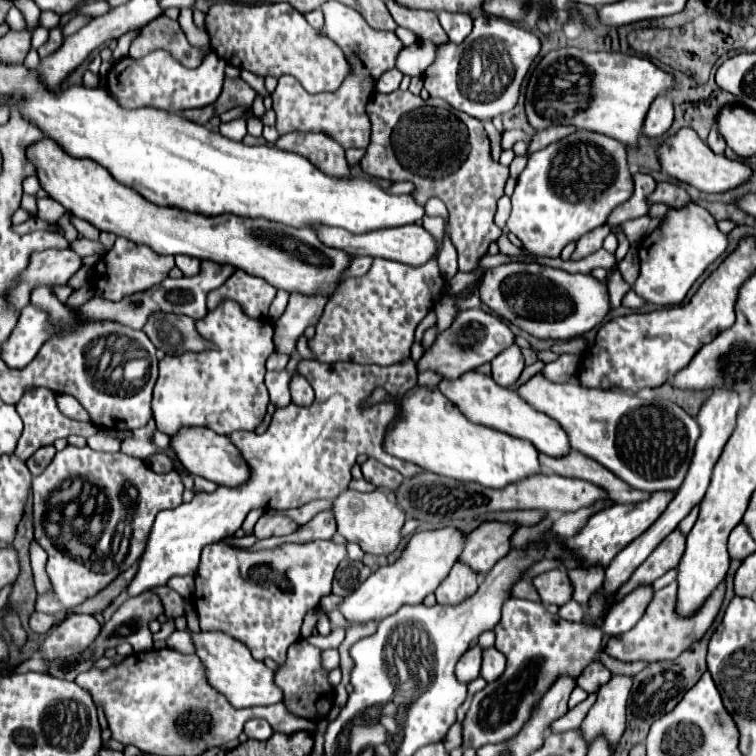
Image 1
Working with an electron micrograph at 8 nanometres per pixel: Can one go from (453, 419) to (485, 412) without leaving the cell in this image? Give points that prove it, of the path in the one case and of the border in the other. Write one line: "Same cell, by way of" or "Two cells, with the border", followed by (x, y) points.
Two cells, with the border (438, 387), (471, 422), (494, 428), (495, 430), (505, 432), (505, 434), (515, 436), (515, 438), (527, 440), (541, 454)

